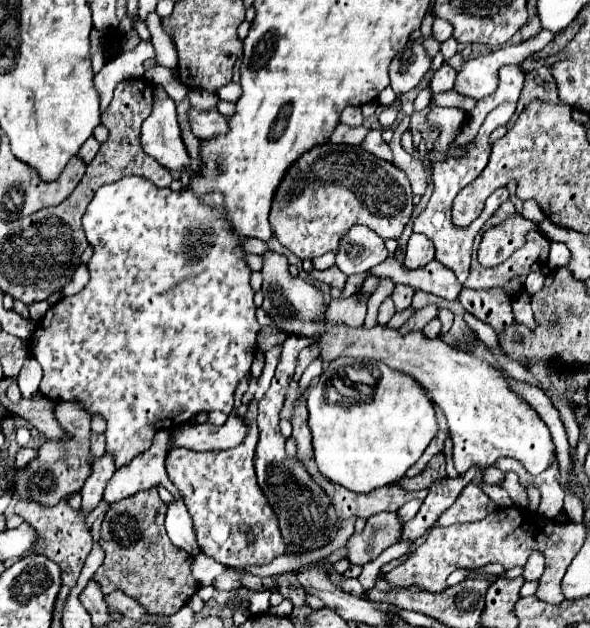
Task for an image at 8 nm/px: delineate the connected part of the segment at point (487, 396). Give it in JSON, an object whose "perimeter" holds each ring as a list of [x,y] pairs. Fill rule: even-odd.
{"perimeter":[[[334,325],[316,345],[324,361],[334,361],[338,357],[382,361],[426,387],[448,421],[454,443],[454,467],[458,473],[466,473],[472,467],[484,473],[488,467],[494,467],[500,457],[518,459],[530,475],[538,475],[554,463],[554,441],[546,423],[530,403],[508,385],[498,369],[472,353],[458,351],[438,337],[426,339],[422,331],[402,335],[398,329],[386,329],[382,325],[372,329]]]}

